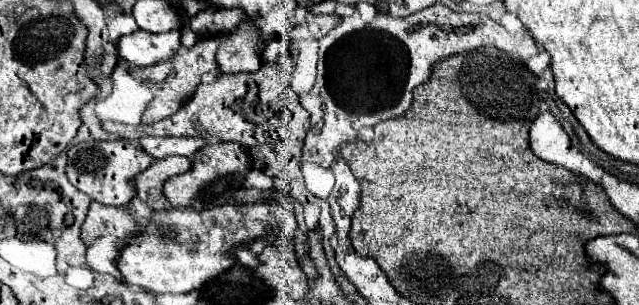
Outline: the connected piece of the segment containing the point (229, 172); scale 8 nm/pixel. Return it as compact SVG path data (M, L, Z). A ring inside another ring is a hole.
M231 141L209 143L201 147L199 153L195 153L193 169L189 169L187 173L175 175L167 181L165 197L173 207L191 207L197 211L223 205L239 195L239 191L243 189L243 177L247 177L251 167L253 167L253 161L239 143L231 143Z

